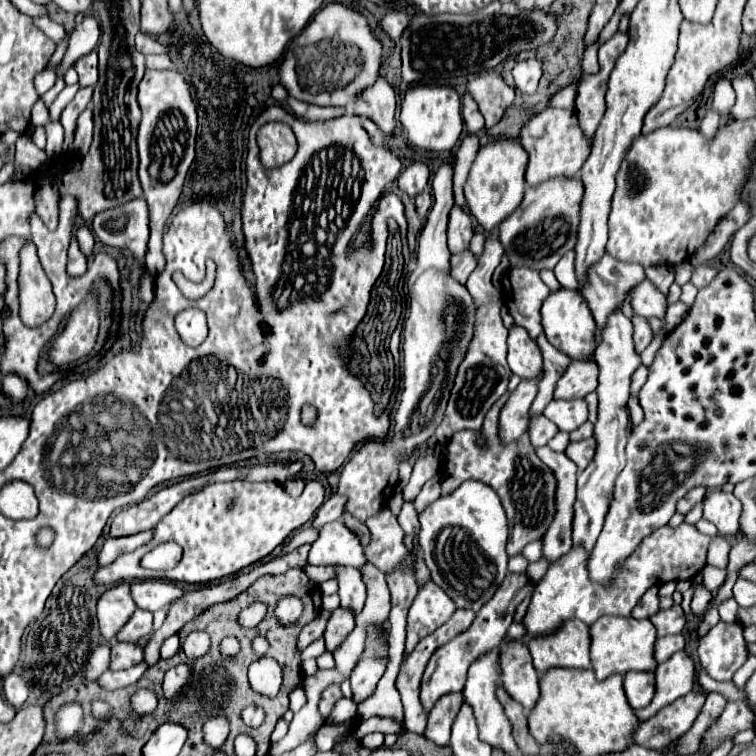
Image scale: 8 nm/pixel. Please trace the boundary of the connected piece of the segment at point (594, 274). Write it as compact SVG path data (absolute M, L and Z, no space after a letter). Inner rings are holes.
M608 252L588 268L586 282L578 290L586 298L598 328L604 326L612 310L620 308L622 300L628 296L628 290L632 290L636 282L642 282L644 276L642 266L616 260Z

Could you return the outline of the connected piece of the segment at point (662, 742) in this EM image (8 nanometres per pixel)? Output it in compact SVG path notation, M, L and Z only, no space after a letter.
M702 690L688 692L684 698L664 706L664 710L658 710L646 722L640 722L634 734L634 742L650 750L662 750L672 740L690 730L704 702L706 694Z

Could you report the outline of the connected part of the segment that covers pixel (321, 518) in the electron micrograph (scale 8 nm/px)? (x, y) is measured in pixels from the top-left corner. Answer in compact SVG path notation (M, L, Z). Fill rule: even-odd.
M338 494L330 496L316 512L314 520L312 520L312 528L320 528L328 522L334 522L334 520L340 520L342 518L342 512L344 512L344 498L338 498Z

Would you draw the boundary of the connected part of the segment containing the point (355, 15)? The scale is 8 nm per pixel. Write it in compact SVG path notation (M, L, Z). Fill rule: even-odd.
M332 2L332 4L326 4L322 10L318 10L314 14L314 18L310 20L310 24L304 28L304 32L294 40L296 46L308 46L308 44L316 44L320 40L340 40L344 44L350 44L350 46L356 46L362 54L362 68L360 72L354 76L354 80L346 86L346 88L338 88L334 92L318 92L318 94L310 94L306 92L300 84L298 84L298 76L296 76L296 70L286 70L286 60L282 62L280 66L280 82L282 86L288 90L288 94L296 100L302 100L302 102L308 102L308 104L316 104L316 106L342 106L346 108L350 102L354 102L368 86L372 86L376 82L376 78L380 76L380 64L382 64L382 44L380 40L374 36L372 28L368 26L368 20L362 12L358 12L356 8L352 6L346 6L346 4L340 4L340 2Z

